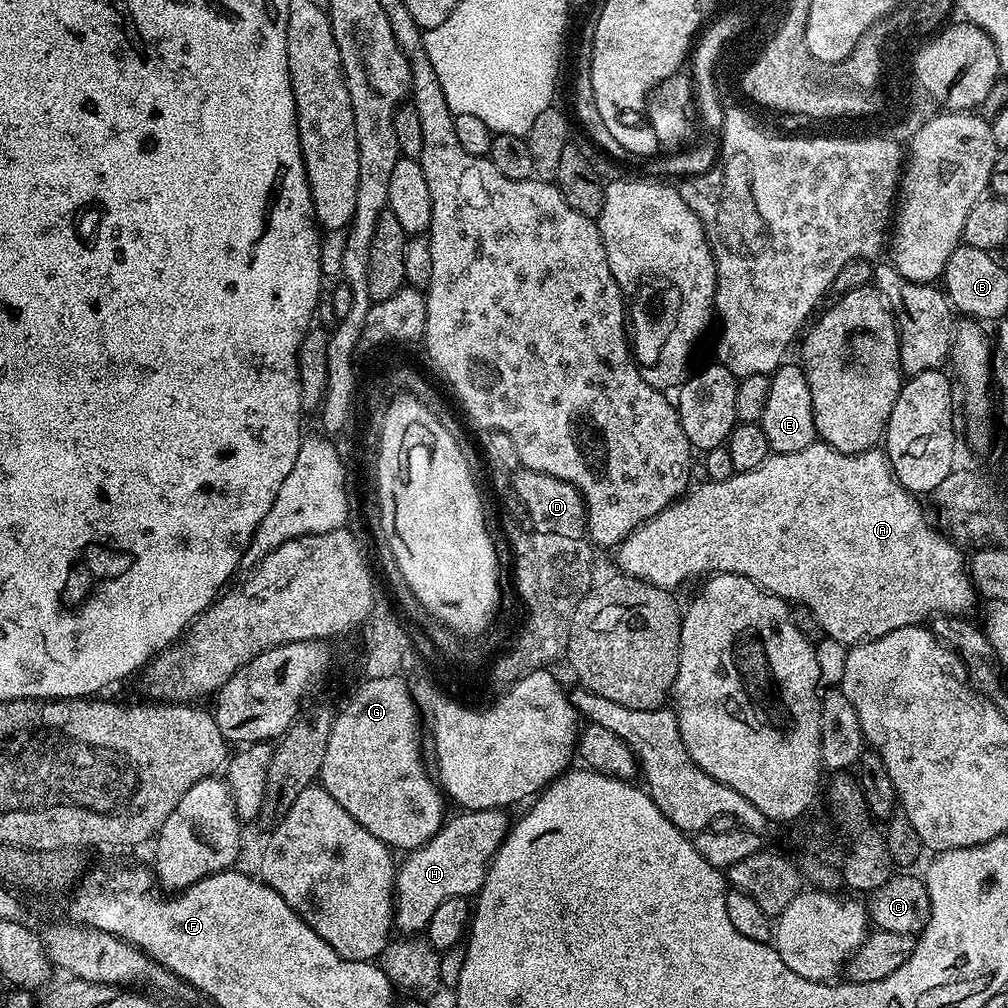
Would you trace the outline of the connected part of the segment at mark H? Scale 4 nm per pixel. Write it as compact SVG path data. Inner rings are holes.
M499 808L490 810L467 810L457 811L457 816L445 819L441 828L436 831L434 838L430 838L420 848L413 848L407 853L404 861L399 861L396 868L396 882L394 885L394 924L404 934L420 934L427 929L434 910L446 898L455 896L475 897L480 887L484 884L484 876L492 862L492 855L500 848L505 836L508 835L510 827L510 816L508 812Z

